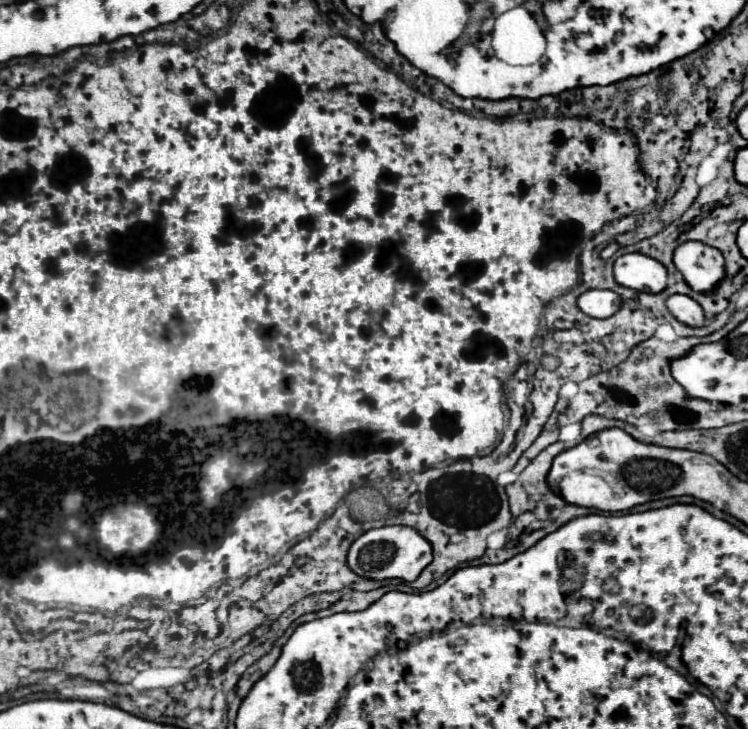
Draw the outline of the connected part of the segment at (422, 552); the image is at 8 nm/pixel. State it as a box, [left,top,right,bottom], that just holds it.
[347,526,431,582]

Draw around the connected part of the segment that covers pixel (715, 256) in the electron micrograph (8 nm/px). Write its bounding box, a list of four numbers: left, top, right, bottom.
[673,240,725,292]

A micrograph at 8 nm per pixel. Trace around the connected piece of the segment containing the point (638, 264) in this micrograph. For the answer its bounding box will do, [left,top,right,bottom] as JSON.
[613,252,667,292]

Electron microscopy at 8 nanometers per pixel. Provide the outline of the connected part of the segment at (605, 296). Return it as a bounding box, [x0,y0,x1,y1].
[577,290,621,318]

